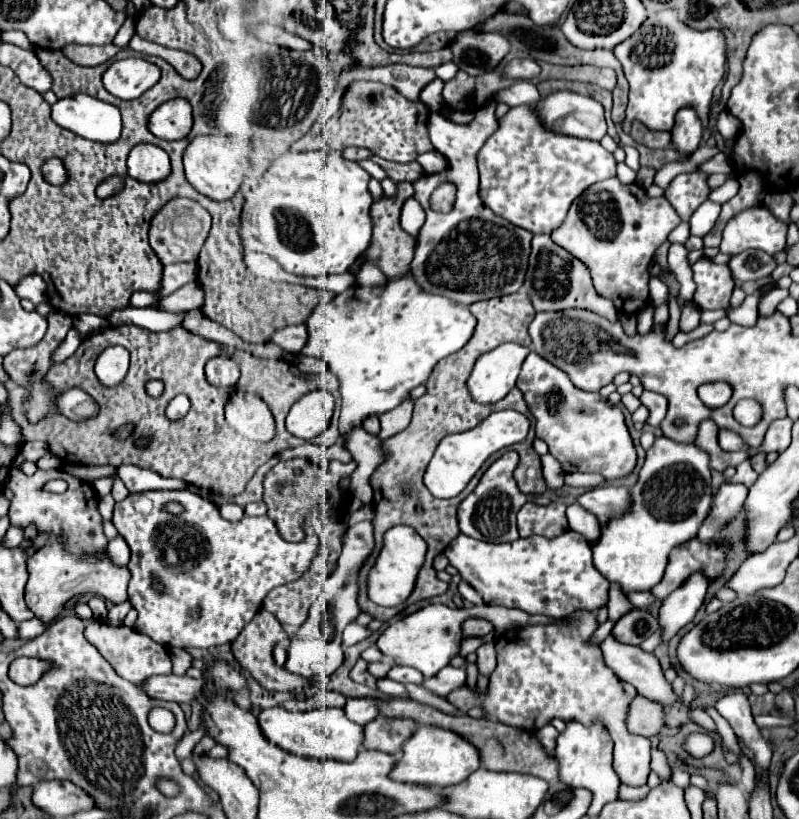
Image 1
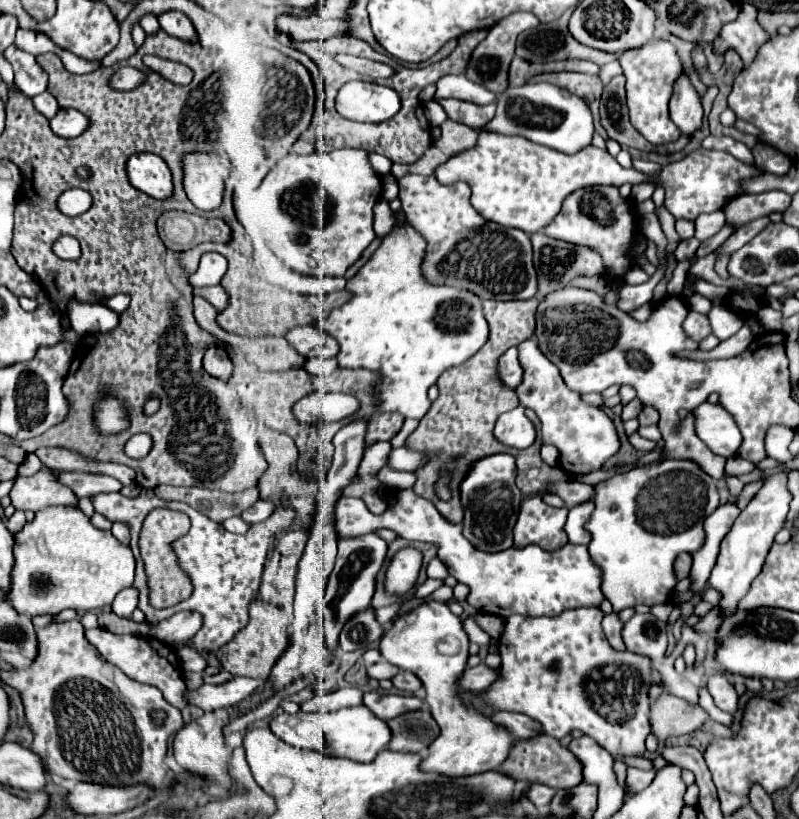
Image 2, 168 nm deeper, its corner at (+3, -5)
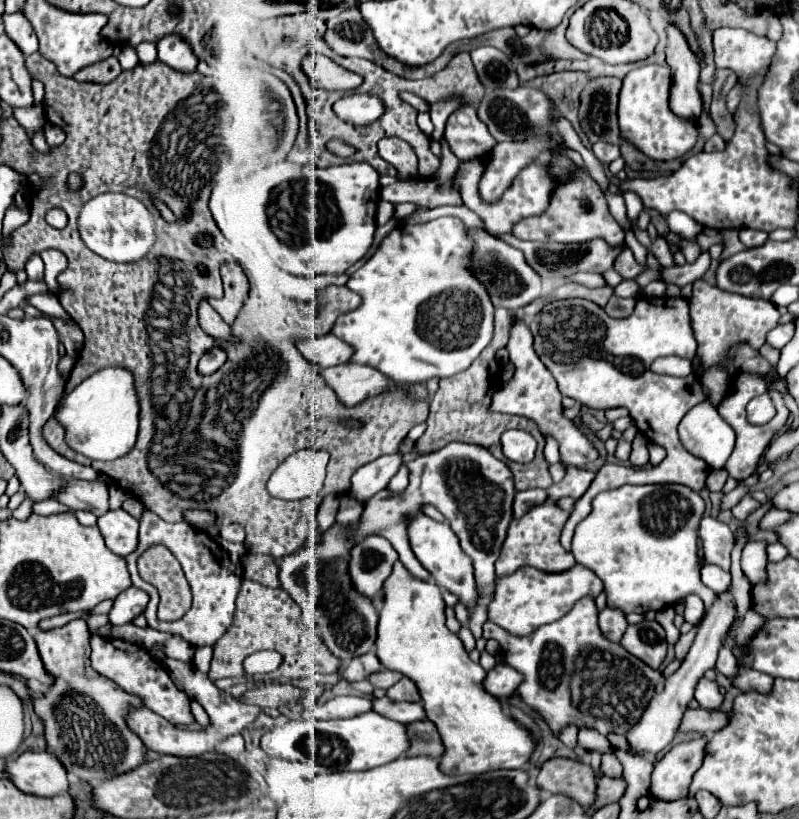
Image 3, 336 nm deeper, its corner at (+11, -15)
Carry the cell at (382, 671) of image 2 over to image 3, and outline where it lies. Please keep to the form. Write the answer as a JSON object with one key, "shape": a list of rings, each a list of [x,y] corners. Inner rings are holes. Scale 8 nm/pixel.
{"shape":[[[382,668],[380,672],[376,672],[376,674],[370,676],[370,682],[372,682],[376,688],[390,688],[390,686],[394,686],[400,678],[402,678],[400,672],[394,672],[394,670]]]}

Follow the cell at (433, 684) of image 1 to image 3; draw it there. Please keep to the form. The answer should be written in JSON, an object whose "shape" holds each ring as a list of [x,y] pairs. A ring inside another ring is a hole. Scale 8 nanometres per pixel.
{"shape":[[[500,664],[486,674],[484,688],[494,696],[504,698],[504,696],[512,696],[518,690],[518,684],[522,684],[522,680],[524,676],[518,670],[510,668],[508,664]]]}

